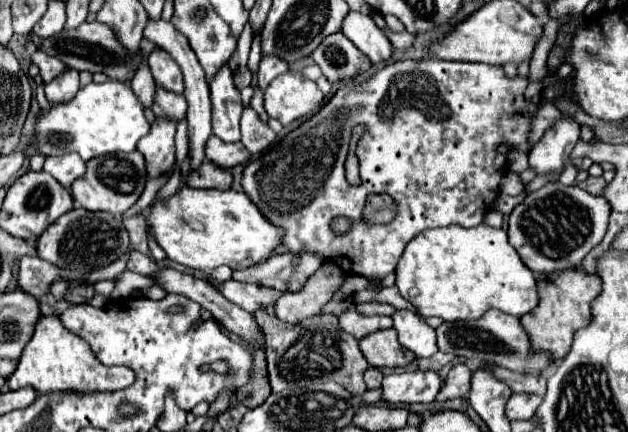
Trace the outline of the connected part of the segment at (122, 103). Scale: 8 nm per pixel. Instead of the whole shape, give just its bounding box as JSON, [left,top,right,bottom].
[34,81,150,161]

